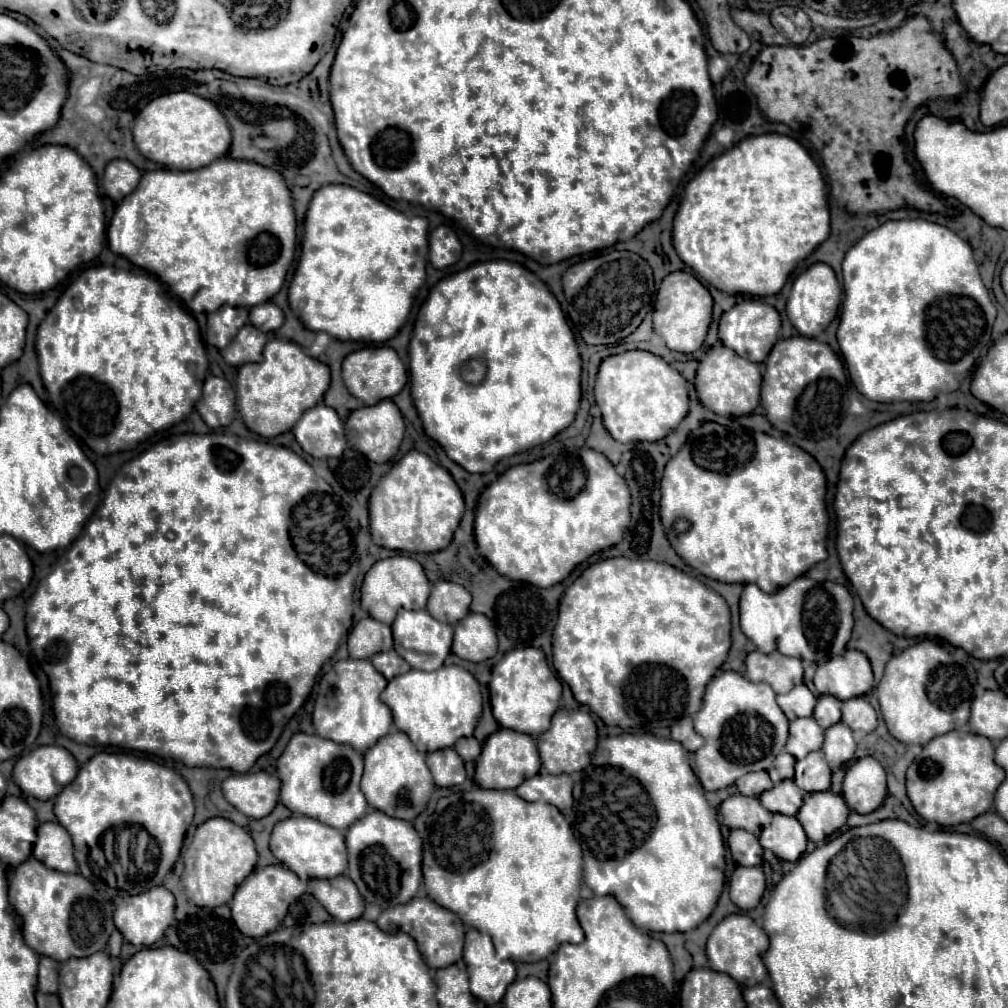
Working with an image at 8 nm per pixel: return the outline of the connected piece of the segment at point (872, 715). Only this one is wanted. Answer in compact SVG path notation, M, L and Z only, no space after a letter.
M853 697L843 703L841 723L849 725L853 731L871 733L877 727L877 713L863 697Z

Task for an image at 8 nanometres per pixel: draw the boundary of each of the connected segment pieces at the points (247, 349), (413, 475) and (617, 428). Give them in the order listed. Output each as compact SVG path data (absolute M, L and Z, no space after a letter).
M247 323L245 327L239 329L227 353L223 353L223 359L233 367L239 367L249 361L261 361L265 343L267 343L267 335Z
M409 451L383 475L369 499L371 539L385 549L407 553L435 553L445 549L463 517L463 495L451 473L421 451Z
M625 351L607 357L597 373L595 401L603 413L603 425L619 443L659 441L677 429L689 409L689 395L681 373L647 351Z

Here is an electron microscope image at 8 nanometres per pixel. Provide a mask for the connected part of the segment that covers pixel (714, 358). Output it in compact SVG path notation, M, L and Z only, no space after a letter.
M717 343L707 351L705 359L699 363L695 389L699 393L699 401L717 415L723 415L723 417L749 415L759 405L761 367L749 359L739 357L737 353L733 353L733 349Z

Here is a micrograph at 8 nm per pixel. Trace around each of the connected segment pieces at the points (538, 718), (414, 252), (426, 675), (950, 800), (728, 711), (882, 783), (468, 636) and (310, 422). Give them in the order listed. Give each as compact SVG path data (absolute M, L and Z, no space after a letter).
M519 647L509 653L493 667L493 679L489 683L491 707L493 715L501 727L527 733L541 735L551 725L551 717L559 707L561 699L561 683L557 675L551 671L545 653L535 647Z
M325 185L321 189L317 189L313 193L313 199L309 201L309 209L305 215L305 235L303 235L303 243L301 243L301 257L299 257L299 265L295 269L295 277L289 285L289 305L291 309L299 315L299 319L303 321L303 325L311 331L325 331L327 335L341 339L341 341L373 341L373 343L385 343L391 337L397 335L397 331L403 327L403 323L407 321L407 315L411 311L413 305L413 297L417 293L417 289L423 285L426 278L427 265L427 219L420 216L403 215L401 211L395 211L393 207L385 205L383 201L371 197L369 193L363 193L355 187L349 185Z
M443 665L437 671L411 669L389 681L381 701L393 711L395 727L407 733L421 753L453 747L457 739L471 737L483 709L481 685L459 665Z
M949 731L929 741L907 771L907 795L915 811L943 827L967 823L993 805L993 795L1005 779L1005 771L993 761L993 743L969 731Z
M723 671L707 685L703 707L693 719L705 745L697 749L697 777L705 791L719 791L733 785L751 771L767 771L785 749L789 719L775 701L775 691L767 683L751 683L735 671Z
M873 757L857 759L845 775L843 799L857 813L873 813L887 797L885 769Z
M469 613L455 625L453 653L467 661L485 661L497 653L497 637L491 621L481 613Z
M325 403L307 409L293 427L297 443L301 449L313 457L341 457L347 449L345 425L339 419L337 411L327 407Z

